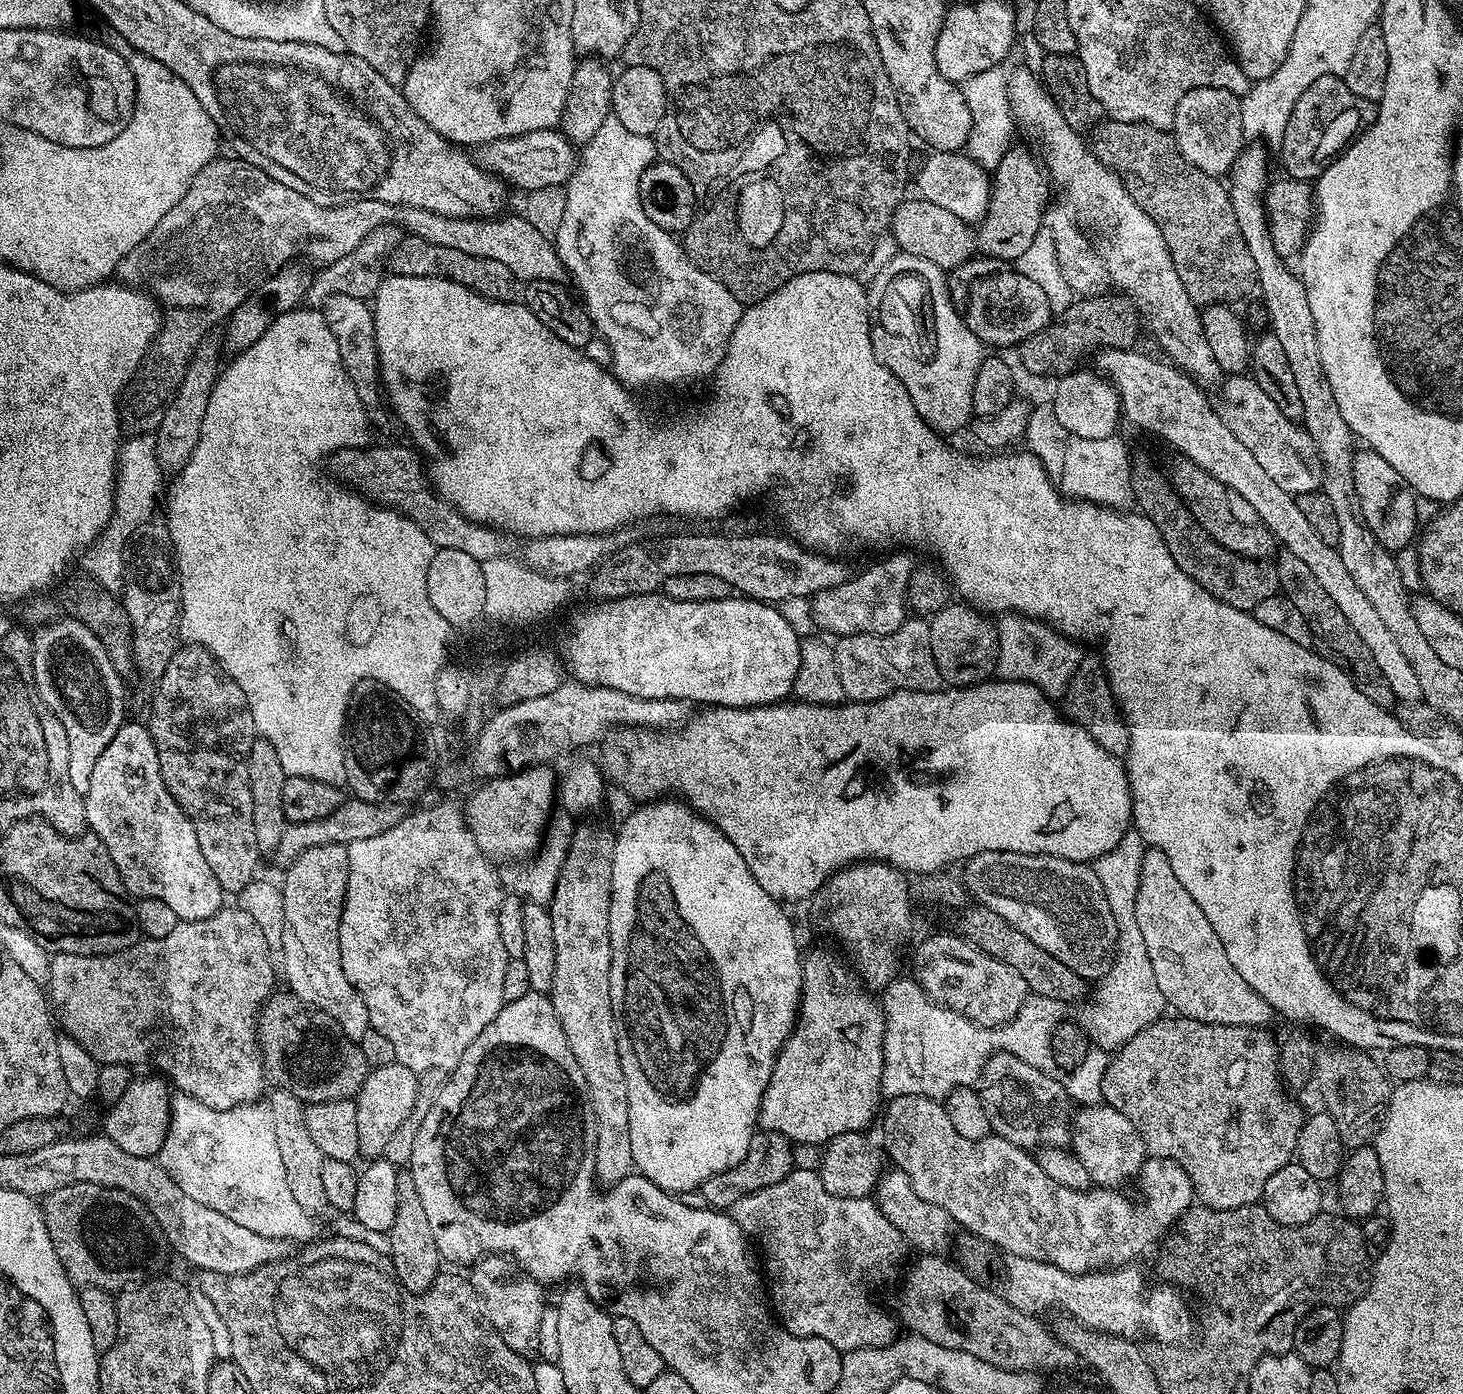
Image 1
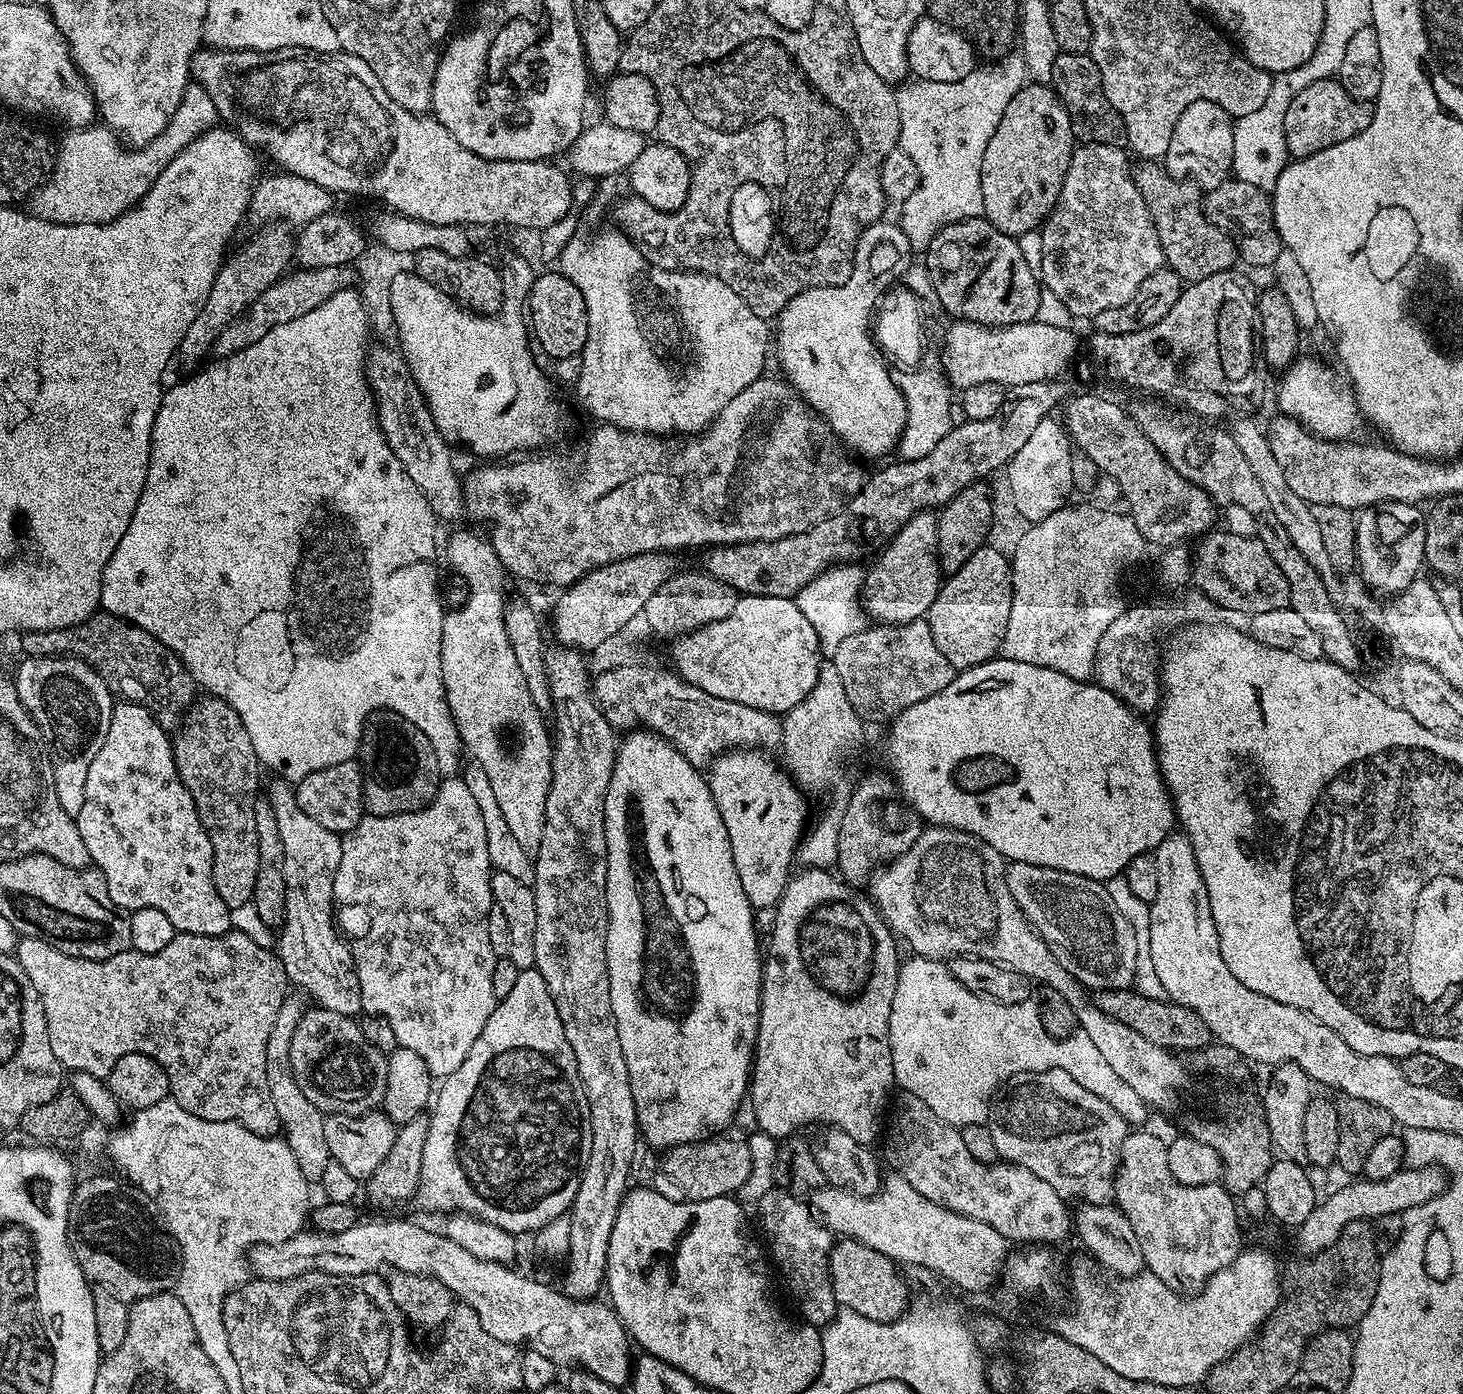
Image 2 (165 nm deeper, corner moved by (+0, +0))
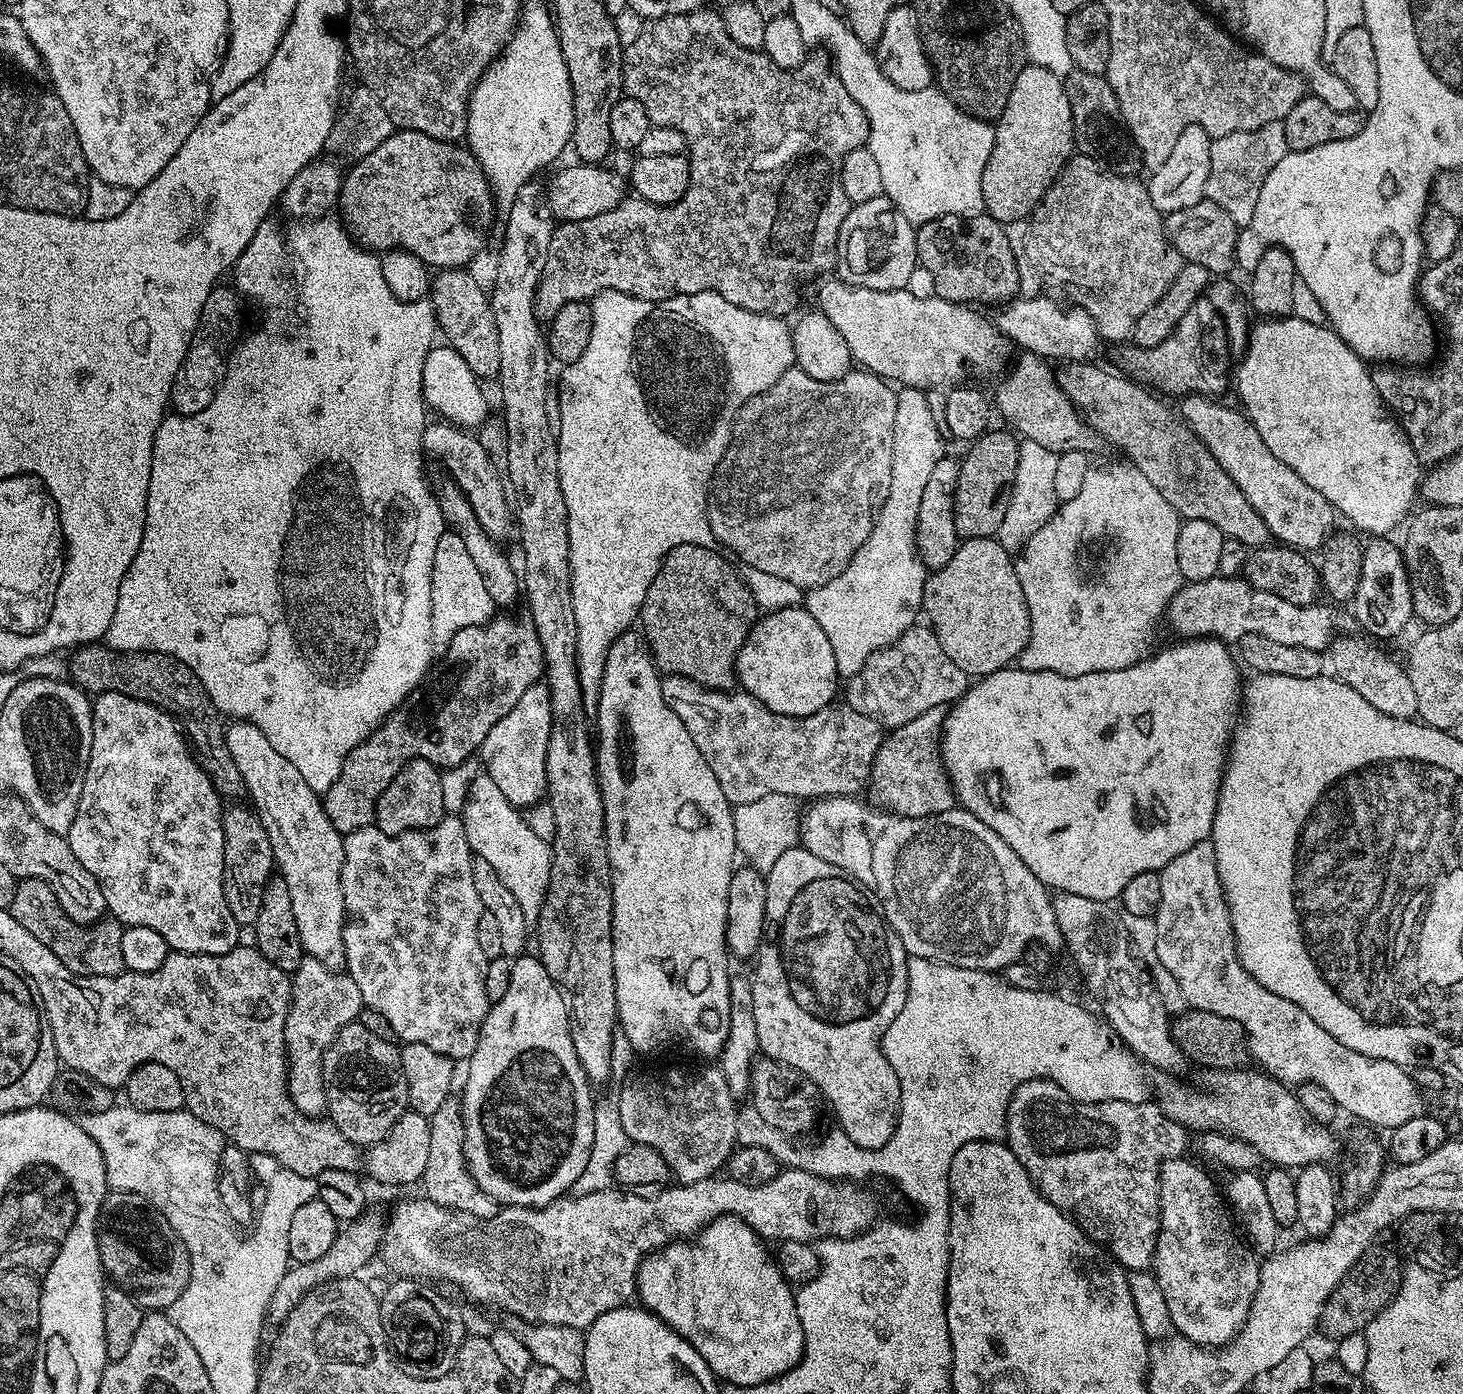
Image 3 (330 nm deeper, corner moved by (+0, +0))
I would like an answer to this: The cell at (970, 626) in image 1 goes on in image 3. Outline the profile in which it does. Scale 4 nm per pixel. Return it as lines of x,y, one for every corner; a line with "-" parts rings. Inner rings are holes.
991,536
964,540
960,547
956,549
954,558
950,558
950,562
946,562
946,566
935,569
935,571
925,579
922,612
925,617
928,615
929,621
927,620
927,623
930,625
932,633
938,638
938,642
942,642
942,650
946,650
946,655
954,661
954,666
958,666
958,670
962,670
970,678
989,676
998,670
1009,667
1013,662
1019,661
1030,638
1030,610
1026,606
1026,594
1022,594
1022,582
1018,582
1016,560
1014,559
1013,553
1006,551
1001,544

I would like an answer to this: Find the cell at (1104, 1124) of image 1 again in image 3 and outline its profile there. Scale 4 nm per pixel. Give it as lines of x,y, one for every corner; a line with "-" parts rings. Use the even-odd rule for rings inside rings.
1177,1158
1164,1161
1160,1167
1160,1233
1151,1271
1158,1286
1162,1286
1173,1329
1187,1340
1201,1345
1223,1346
1235,1338
1248,1317
1252,1299
1260,1285
1261,1261
1238,1235
1229,1205
1222,1199
1221,1189
1219,1192
1215,1182
1203,1172
1205,1169
1196,1164
1191,1164
1188,1158

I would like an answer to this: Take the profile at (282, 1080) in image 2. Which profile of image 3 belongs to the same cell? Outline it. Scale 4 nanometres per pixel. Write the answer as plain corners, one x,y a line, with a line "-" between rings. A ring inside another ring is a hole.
305,955
304,959
291,973
292,982
292,1005
288,1007
288,1017
284,1027
284,1050
288,1061
288,1093
298,1110
302,1114
313,1118
320,1118
325,1115
328,1106
328,1095
324,1089
324,1065
322,1053
336,1041
339,1032
353,1023
359,1017
364,1008
362,994
358,994
358,986
353,982
352,977
344,972
335,972
322,962
318,962
313,956

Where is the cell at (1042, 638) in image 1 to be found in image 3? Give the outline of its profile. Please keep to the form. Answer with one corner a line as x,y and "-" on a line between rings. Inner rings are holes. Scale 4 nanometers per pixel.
1131,463
1112,464
1109,468
1092,468
1088,477
1080,484
1080,489
1057,507
1056,513
1026,542
1026,546
1018,553
1016,560
1016,573
1018,582
1022,582
1022,594
1026,594
1026,606
1030,610
1030,638
1018,661
1019,667
1035,672
1053,672
1063,676
1081,676
1082,674
1094,674
1095,672
1109,672
1110,670
1122,670
1128,668
1141,657
1140,647
1148,640
1152,627
1161,623
1162,617
1167,613
1168,604
1174,598
1174,594
1182,587
1182,577
1178,566
1178,538
1182,518
1158,494
1154,486
1150,486
1150,478
1146,478

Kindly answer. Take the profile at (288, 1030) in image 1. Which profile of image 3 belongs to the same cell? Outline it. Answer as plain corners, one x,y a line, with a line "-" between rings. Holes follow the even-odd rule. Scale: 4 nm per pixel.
359,1022
347,1024
347,1026
337,1034
336,1041
323,1053
322,1063
324,1065
324,1089
328,1095
327,1111
330,1113
332,1123
338,1126
338,1130
342,1130
342,1134
351,1142
351,1144
355,1144
357,1146
371,1146
378,1142
382,1142
386,1138
386,1134
389,1130
394,1126
394,1122
398,1122
400,1115
402,1115
403,1112
409,1111
406,1070
402,1070
400,1048
397,1047
393,1041
378,1038
378,1034
374,1034
370,1030
366,1030
366,1026
362,1026

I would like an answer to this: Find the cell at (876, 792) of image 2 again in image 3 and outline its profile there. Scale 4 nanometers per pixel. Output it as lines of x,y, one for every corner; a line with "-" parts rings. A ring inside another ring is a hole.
944,708
926,710
914,722
891,729
878,746
866,789
867,803
894,816
933,816
957,807
952,784
940,761
940,730
944,727

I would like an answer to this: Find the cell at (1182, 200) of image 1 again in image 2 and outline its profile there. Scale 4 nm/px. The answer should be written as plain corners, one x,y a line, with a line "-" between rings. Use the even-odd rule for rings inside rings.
1140,162
1140,165
1135,165
1134,175
1136,178
1136,185
1142,194
1142,198
1146,202
1146,210
1150,210
1150,218
1154,222
1154,230
1158,230
1158,242
1162,242
1162,250
1164,251
1164,262
1167,267
1171,268
1173,272
1177,272
1184,282
1195,282
1204,278
1210,278
1211,275
1218,274
1219,272
1229,271
1233,267
1232,263
1237,263
1238,253
1236,251
1236,244
1227,232
1223,232
1217,224
1212,224
1208,221
1207,216
1204,215
1204,196
1202,190
1191,180
1175,180
1173,176
1169,176
1167,168
1161,166
1156,162

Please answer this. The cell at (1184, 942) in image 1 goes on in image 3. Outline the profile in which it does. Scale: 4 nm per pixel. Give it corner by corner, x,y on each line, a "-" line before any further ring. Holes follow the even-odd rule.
1211,839
1198,842
1190,846
1190,850
1178,854
1178,858
1174,858
1174,862
1160,869
1159,874
1162,878
1162,902
1154,917
1158,926
1156,949
1162,966
1166,966
1166,970
1170,970
1170,974
1174,974
1175,980
1178,981
1178,987
1184,995
1184,1004
1188,1008
1206,1010
1210,1014
1222,1014
1222,1018
1234,1018
1234,1022
1238,1022
1248,1035
1251,1059
1257,1060
1261,1064
1257,1065
1273,1080
1279,1080
1280,1083
1289,1086
1314,1082
1330,1093
1330,1098
1334,1098
1341,1113
1349,1112
1350,1115
1373,1124
1368,1125
1373,1129
1391,1130
1402,1126
1402,1122
1410,1122
1410,1118
1425,1115
1425,1097
1412,1080
1409,1069
1394,1062
1375,1060
1354,1050
1346,1050
1346,1046
1342,1046
1338,1038
1326,1034
1326,1030
1322,1030
1322,1026
1318,1026
1318,1022
1314,1022
1314,1018
1310,1018
1310,1014
1306,1014
1302,1006
1294,1006
1294,1002
1266,990
1262,982
1258,982
1245,970
1240,955
1236,953
1232,919
1222,890
1222,882
1218,878
1218,866

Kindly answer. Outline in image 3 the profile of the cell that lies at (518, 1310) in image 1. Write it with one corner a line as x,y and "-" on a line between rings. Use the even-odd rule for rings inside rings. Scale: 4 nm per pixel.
453,1094
434,1110
430,1117
430,1155
426,1158
426,1170
422,1181
423,1195
444,1208
453,1208
478,1218
494,1218
501,1210
501,1204
486,1190
474,1182
468,1173
468,1163
464,1157
464,1117
460,1115
460,1096

